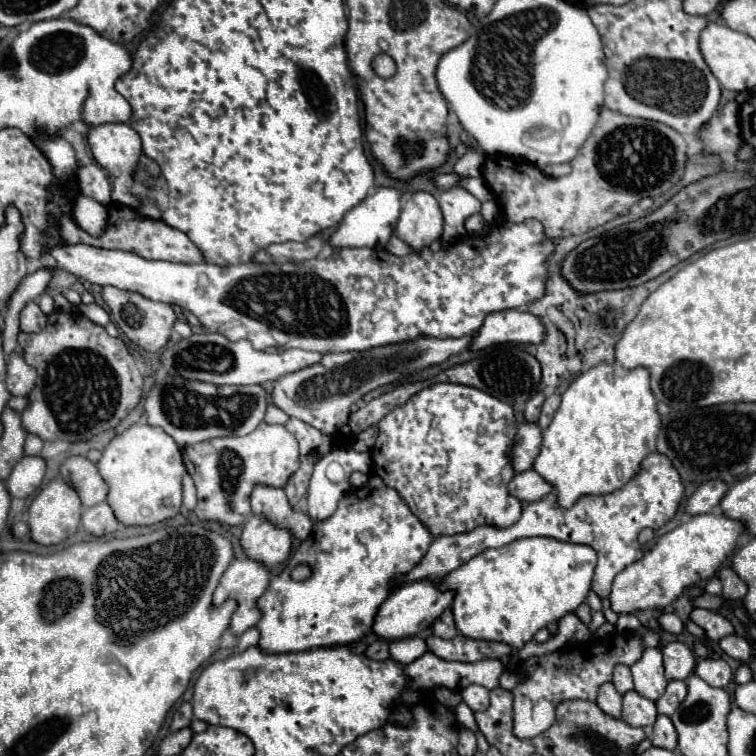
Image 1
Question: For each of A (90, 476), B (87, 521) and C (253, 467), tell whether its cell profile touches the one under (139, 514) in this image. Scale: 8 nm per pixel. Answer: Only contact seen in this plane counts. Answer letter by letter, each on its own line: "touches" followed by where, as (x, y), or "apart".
A: touches (104, 480)
B: touches (114, 512)
C: touches (183, 461)

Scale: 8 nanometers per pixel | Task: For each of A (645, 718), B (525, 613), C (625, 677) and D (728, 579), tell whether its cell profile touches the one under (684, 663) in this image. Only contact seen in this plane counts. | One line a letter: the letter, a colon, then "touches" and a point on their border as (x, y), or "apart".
A: apart
B: apart
C: apart
D: apart

